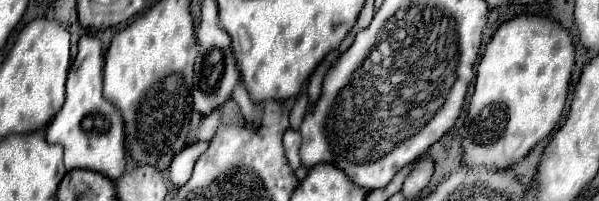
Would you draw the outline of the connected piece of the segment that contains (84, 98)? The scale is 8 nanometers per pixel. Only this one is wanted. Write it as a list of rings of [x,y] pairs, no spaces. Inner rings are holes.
[[[81,36],[77,48],[79,52],[71,64],[71,70],[69,70],[71,74],[67,78],[67,100],[63,108],[55,114],[51,124],[47,126],[47,142],[65,146],[63,162],[67,172],[75,168],[83,168],[83,170],[99,172],[109,180],[115,180],[125,172],[125,126],[123,126],[119,108],[115,108],[107,98],[103,98],[103,92],[101,92],[103,44],[97,36]],[[89,114],[101,114],[109,122],[109,126],[103,130],[95,130],[95,128],[85,130],[81,122]]]

